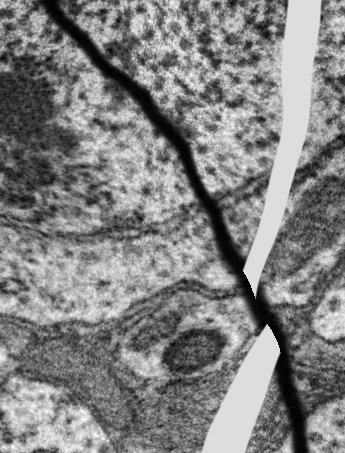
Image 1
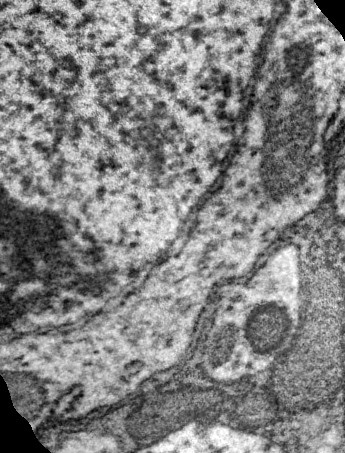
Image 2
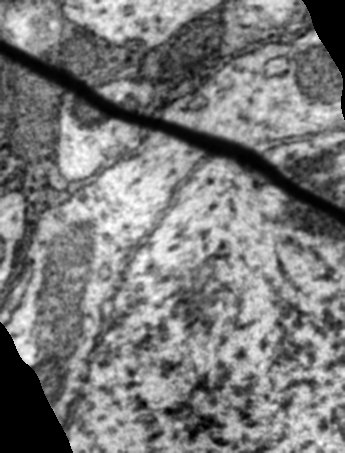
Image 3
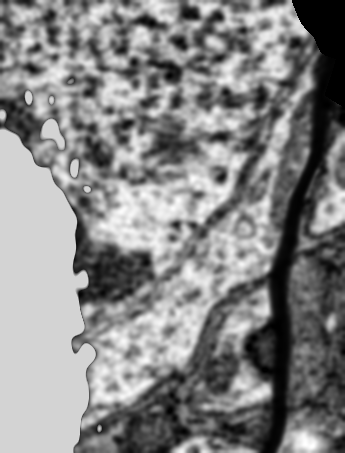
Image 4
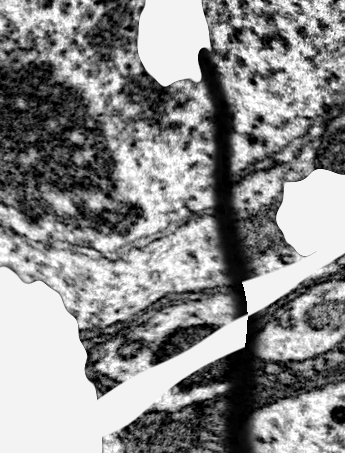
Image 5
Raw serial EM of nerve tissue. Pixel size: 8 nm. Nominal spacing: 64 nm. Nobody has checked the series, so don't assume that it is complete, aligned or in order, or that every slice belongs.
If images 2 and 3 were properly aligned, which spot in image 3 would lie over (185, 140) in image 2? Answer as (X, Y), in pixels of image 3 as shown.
(162, 301)

